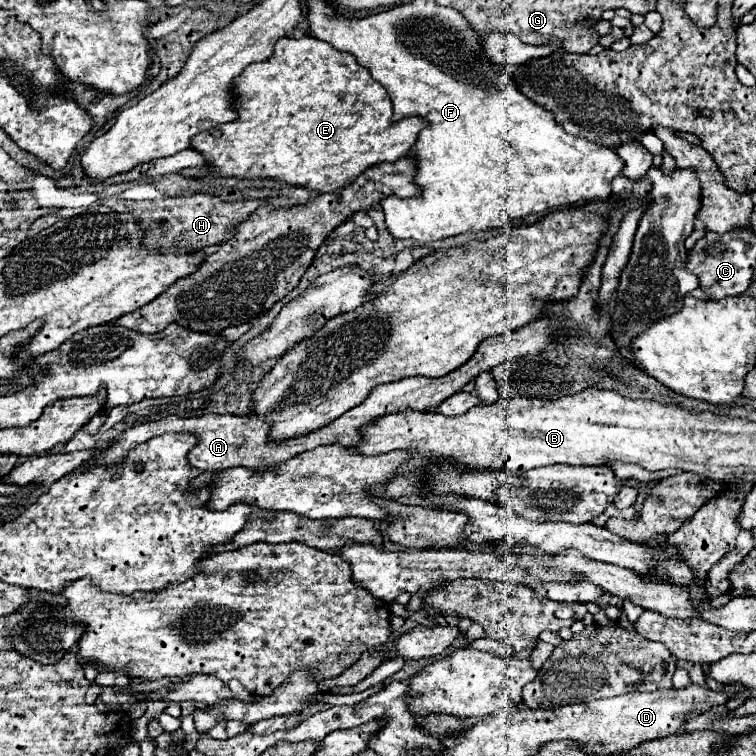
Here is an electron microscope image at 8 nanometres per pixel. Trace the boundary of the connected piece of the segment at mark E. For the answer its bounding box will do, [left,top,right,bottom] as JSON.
[190,36,424,194]

